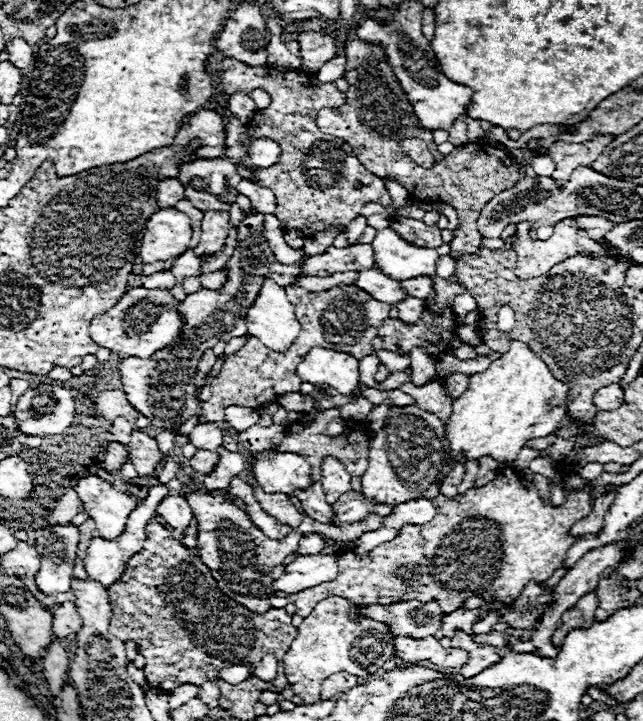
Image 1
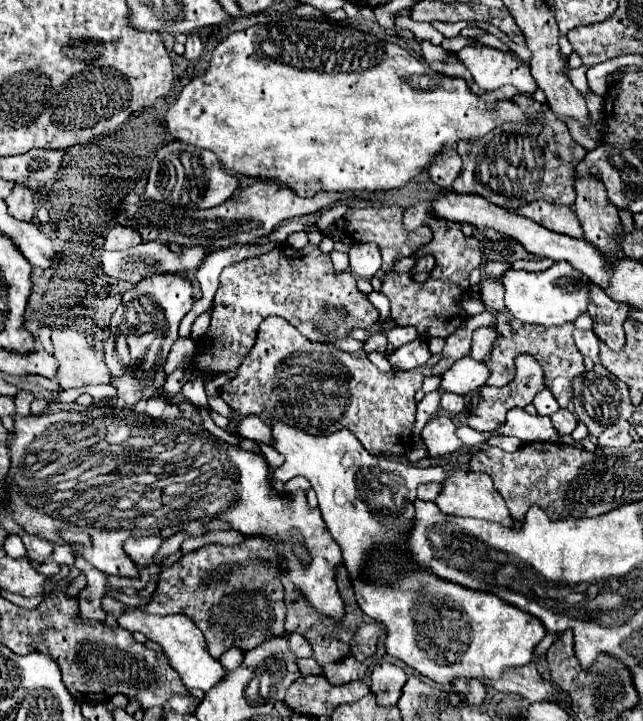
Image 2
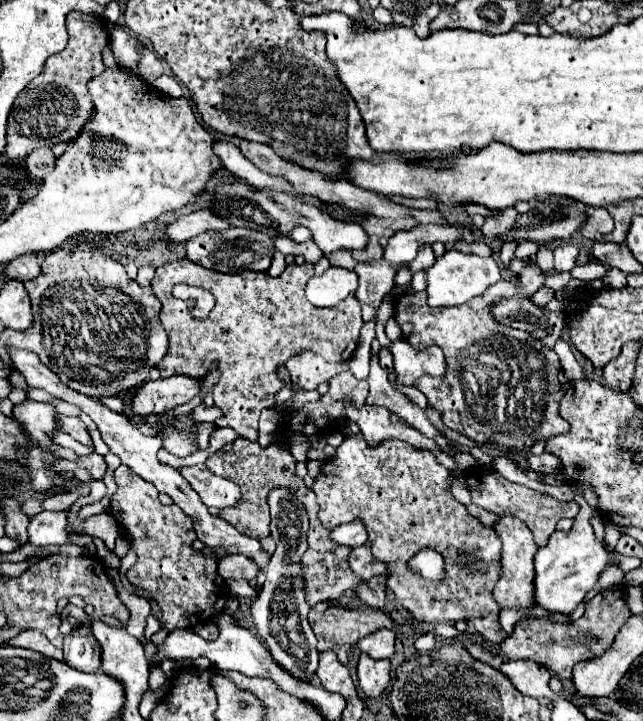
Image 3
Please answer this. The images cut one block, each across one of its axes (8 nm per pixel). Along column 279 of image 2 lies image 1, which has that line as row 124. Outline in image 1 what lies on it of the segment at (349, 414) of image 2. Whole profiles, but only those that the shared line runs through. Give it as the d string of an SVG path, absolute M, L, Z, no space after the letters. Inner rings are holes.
M348 36L346 58L346 68L350 68L344 72L344 78L350 82L350 88L346 90L346 104L332 112L320 110L316 120L318 128L324 134L330 134L350 144L356 158L366 170L372 170L372 174L380 178L394 178L404 184L412 198L450 204L458 212L460 220L458 234L454 234L454 240L480 248L482 236L476 232L476 220L486 202L490 202L496 194L512 188L518 182L518 166L504 150L488 146L487 143L468 143L458 148L458 152L452 152L452 158L444 158L436 150L434 140L428 138L428 130L412 122L412 118L416 118L414 110L406 100L406 94L400 90L400 84L382 52L378 48L366 46L356 36ZM408 134L428 142L428 148L436 156L434 168L426 170L414 164L414 160L400 150L396 142L400 138L406 138ZM380 140L390 144L380 144Z

